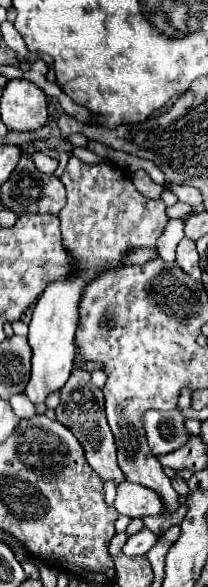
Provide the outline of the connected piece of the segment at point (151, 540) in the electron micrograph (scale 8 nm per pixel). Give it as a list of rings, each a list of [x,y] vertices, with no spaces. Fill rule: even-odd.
[[[143,528],[137,534],[127,538],[123,552],[129,556],[141,556],[141,554],[147,554],[155,544],[157,544],[157,534],[153,534],[149,528]]]

